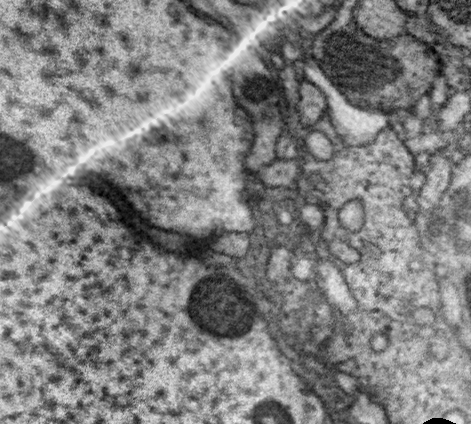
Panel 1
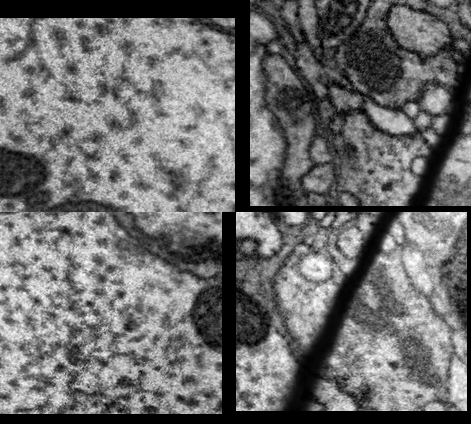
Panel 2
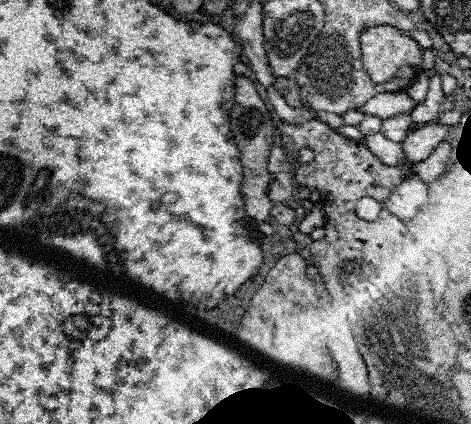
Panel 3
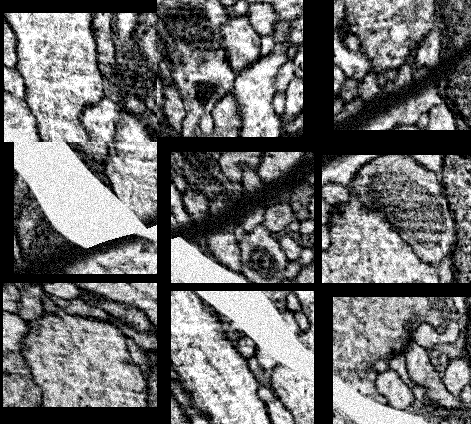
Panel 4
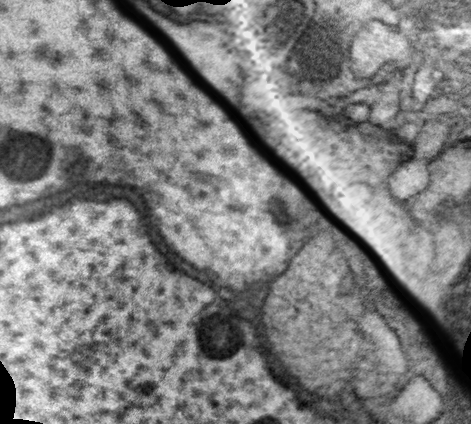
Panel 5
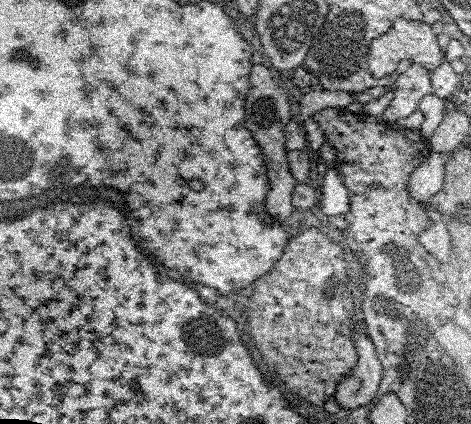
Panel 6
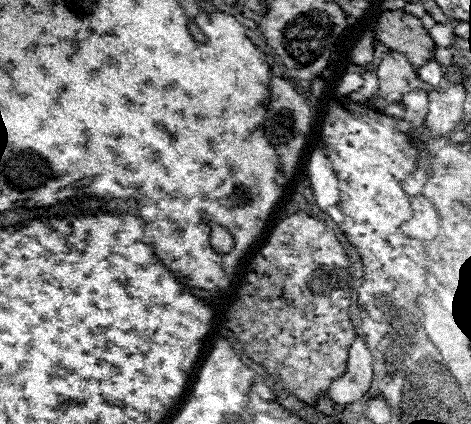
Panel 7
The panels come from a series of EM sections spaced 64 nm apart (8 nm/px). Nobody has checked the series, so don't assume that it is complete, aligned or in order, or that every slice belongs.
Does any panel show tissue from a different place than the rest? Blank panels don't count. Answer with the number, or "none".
4

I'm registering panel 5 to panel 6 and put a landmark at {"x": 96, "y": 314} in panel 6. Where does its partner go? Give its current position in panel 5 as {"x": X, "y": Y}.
{"x": 111, "y": 314}

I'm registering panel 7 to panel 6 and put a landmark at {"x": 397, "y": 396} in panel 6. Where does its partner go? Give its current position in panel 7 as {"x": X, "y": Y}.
{"x": 385, "y": 388}

